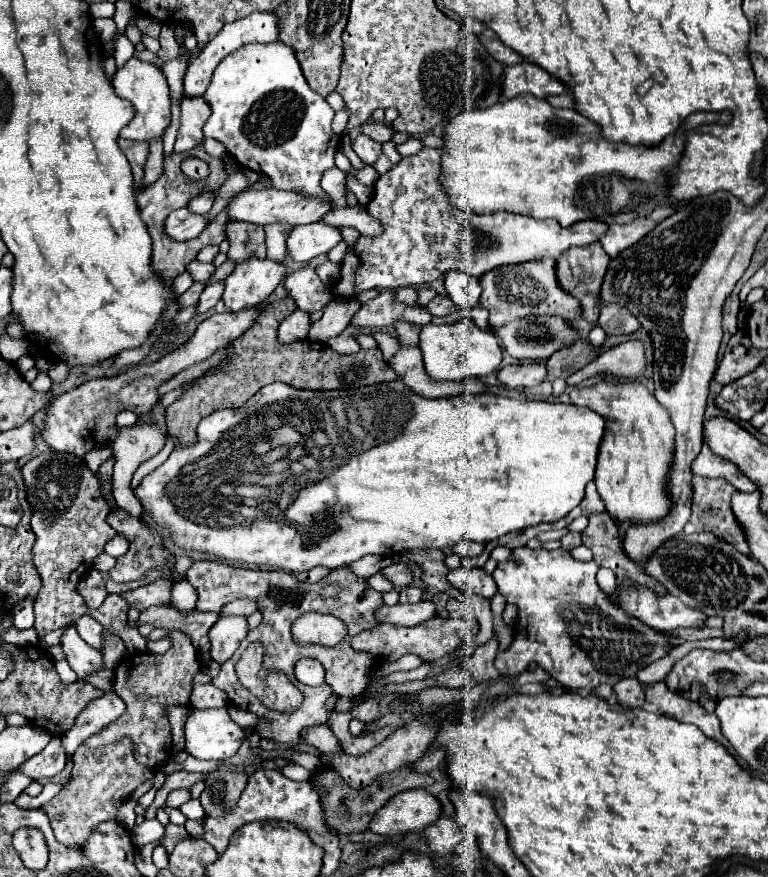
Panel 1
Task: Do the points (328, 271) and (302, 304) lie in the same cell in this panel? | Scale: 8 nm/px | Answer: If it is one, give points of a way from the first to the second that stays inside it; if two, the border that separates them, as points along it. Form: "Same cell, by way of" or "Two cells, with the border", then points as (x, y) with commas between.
Two cells, with the border (328, 259), (326, 262), (319, 265), (316, 268), (316, 274), (319, 276), (319, 278), (325, 286), (331, 288)

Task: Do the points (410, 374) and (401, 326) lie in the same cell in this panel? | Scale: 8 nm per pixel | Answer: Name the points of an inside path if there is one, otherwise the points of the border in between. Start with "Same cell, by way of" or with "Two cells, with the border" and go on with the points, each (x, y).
Two cells, with the border (400, 343), (411, 346), (418, 345)

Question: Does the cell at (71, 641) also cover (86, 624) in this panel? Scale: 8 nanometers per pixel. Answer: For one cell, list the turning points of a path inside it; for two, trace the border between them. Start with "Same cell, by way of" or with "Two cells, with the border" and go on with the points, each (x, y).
Two cells, with the border (75, 625), (79, 636), (90, 647), (103, 652)

